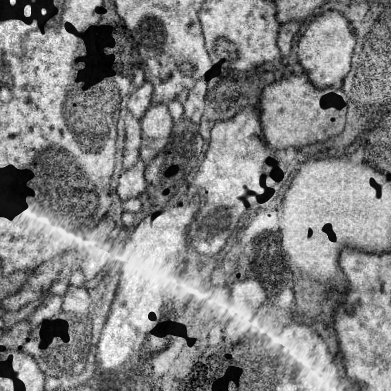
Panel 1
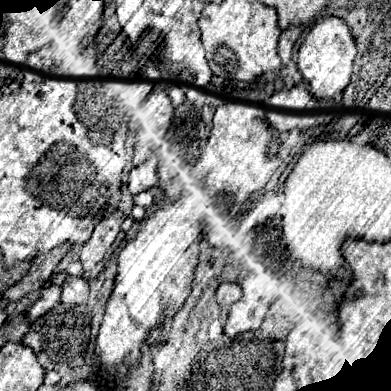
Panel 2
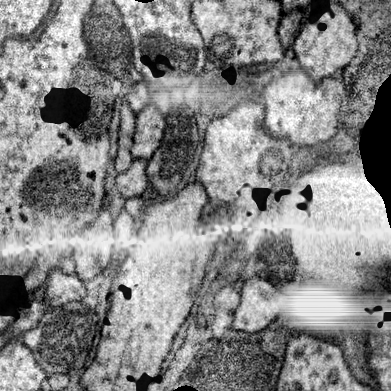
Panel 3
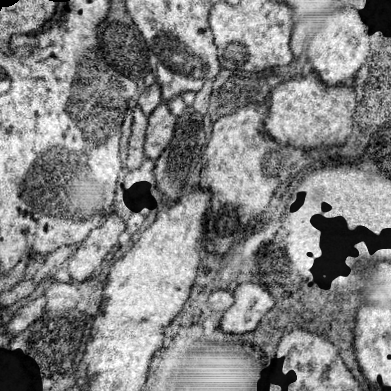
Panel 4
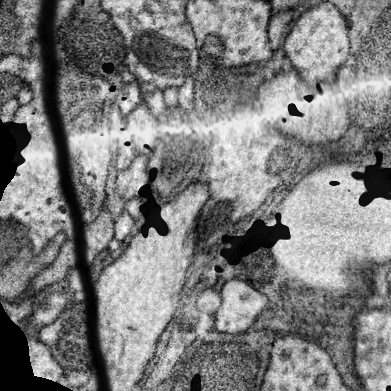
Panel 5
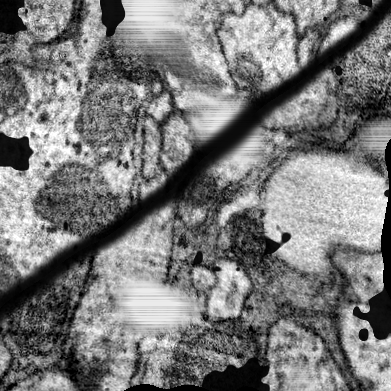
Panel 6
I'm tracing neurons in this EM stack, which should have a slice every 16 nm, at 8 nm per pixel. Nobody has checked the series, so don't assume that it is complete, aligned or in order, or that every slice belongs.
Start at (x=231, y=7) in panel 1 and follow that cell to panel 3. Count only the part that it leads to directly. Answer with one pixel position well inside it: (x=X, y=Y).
(x=244, y=29)

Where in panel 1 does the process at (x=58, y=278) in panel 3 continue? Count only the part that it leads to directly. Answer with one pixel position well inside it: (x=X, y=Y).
(x=77, y=300)

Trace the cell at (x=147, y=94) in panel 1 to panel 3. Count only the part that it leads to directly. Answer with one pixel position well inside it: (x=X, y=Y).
(x=140, y=95)

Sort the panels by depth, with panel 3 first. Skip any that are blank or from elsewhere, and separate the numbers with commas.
3, 5, 4, 6, 2, 1

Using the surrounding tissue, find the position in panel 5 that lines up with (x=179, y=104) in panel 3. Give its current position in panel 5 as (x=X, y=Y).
(x=172, y=104)

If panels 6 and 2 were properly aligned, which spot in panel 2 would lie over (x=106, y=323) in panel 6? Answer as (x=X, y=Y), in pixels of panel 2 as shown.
(x=127, y=341)

